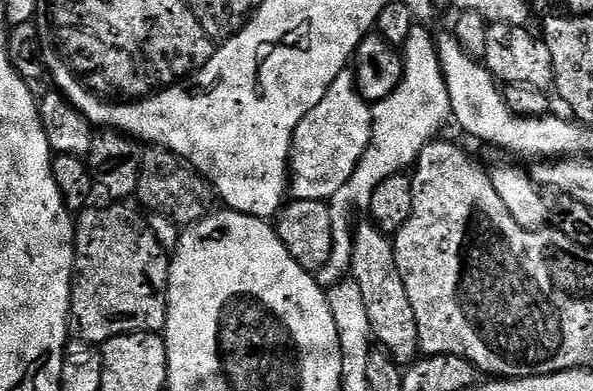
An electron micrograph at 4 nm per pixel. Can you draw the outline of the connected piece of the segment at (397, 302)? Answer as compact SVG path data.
M364 222L354 228L350 276L362 294L372 338L381 342L378 344L396 363L408 365L419 355L419 333L414 310L411 309L403 279L394 261L392 240L374 227L372 222Z

